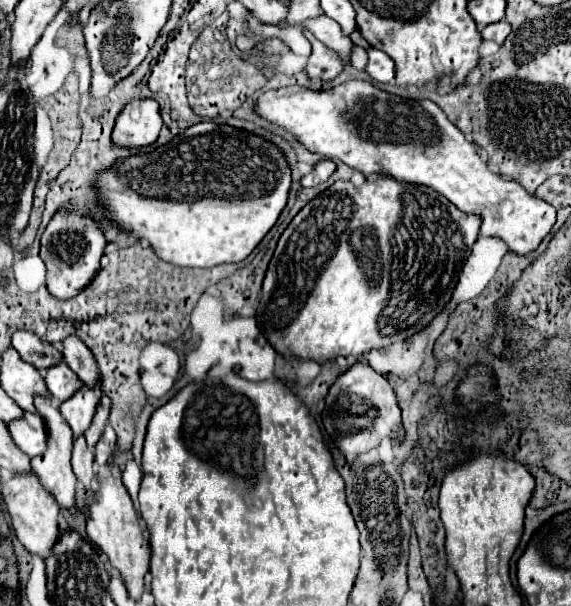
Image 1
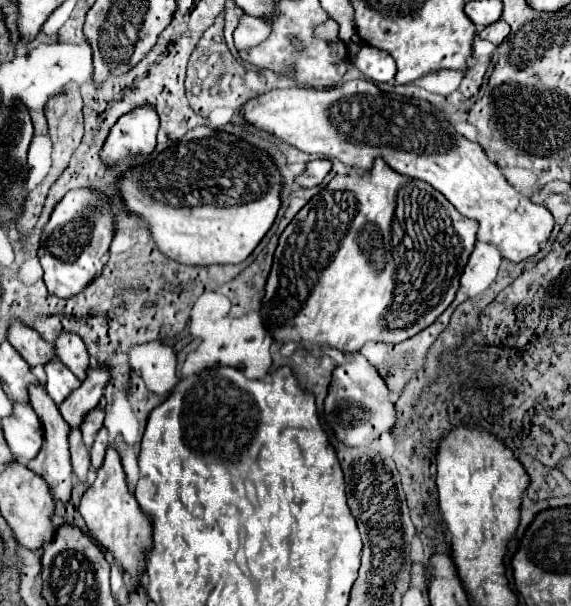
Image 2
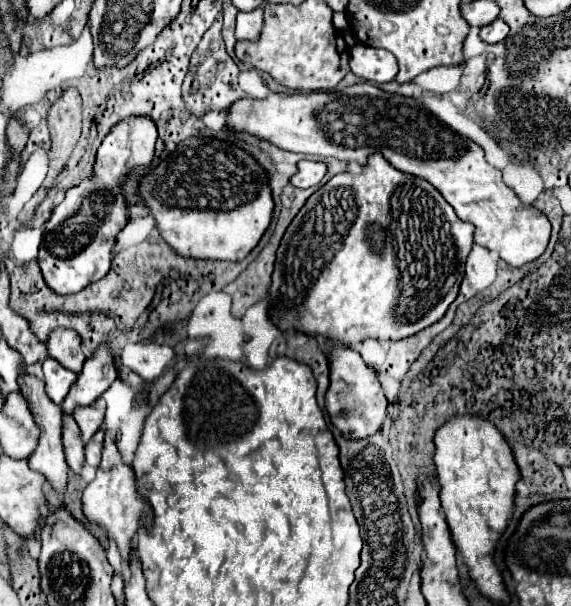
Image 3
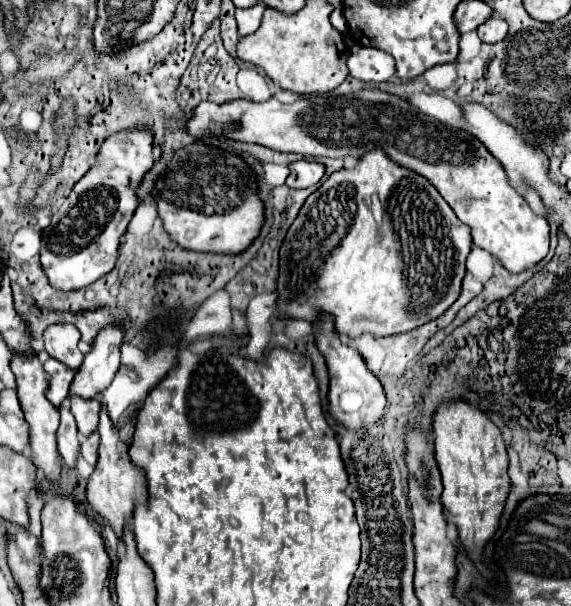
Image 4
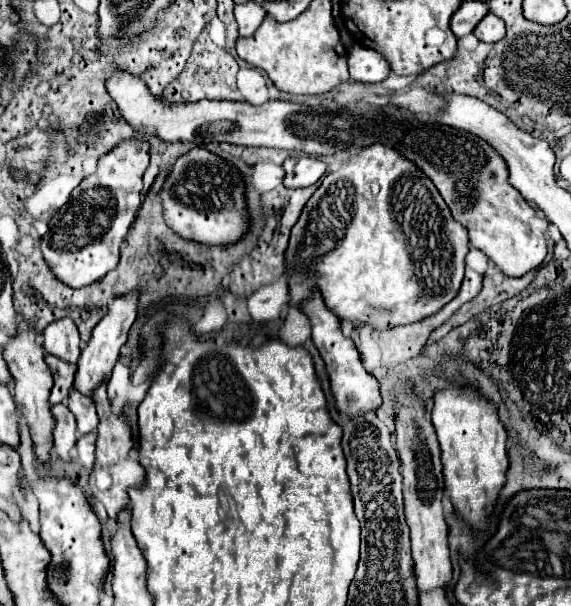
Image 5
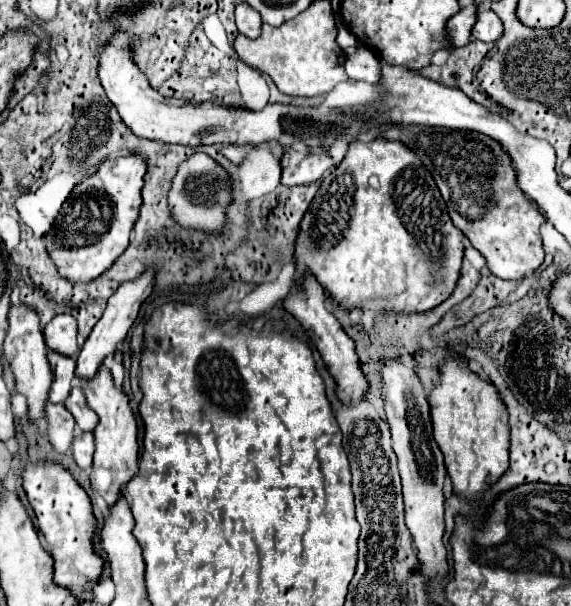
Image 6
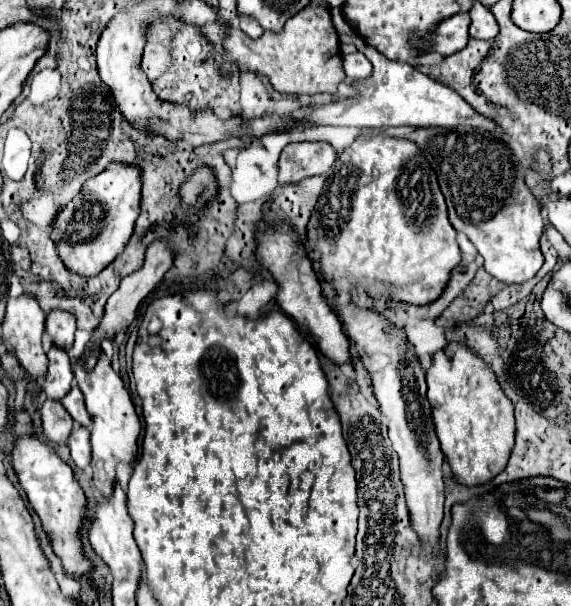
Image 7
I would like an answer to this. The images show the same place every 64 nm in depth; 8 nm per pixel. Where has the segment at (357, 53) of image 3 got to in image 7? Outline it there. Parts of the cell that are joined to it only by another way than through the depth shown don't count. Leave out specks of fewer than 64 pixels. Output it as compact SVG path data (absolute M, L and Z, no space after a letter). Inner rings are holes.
M360 52L358 54L348 54L348 56L344 56L344 70L346 70L348 78L352 78L352 80L364 80L364 78L370 78L372 64Z

